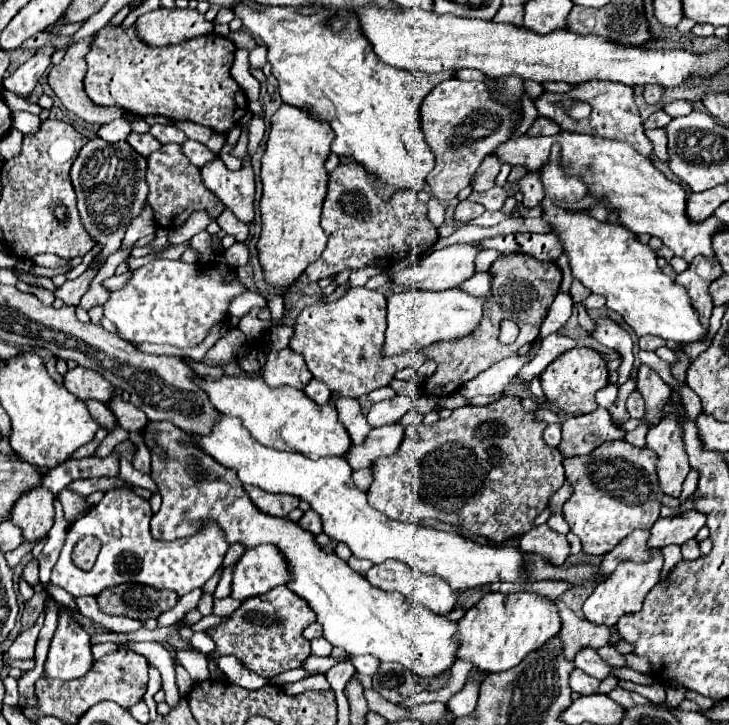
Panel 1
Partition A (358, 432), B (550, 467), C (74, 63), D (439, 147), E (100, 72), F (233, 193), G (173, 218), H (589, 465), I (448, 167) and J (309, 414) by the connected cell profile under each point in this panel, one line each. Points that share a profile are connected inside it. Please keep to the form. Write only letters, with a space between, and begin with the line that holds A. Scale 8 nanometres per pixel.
A
B
C
D I
E
F
G
H
J

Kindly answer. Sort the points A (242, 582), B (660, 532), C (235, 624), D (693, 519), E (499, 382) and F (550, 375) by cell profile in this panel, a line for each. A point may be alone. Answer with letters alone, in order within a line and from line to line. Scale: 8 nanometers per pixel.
A
B D
C
E
F

